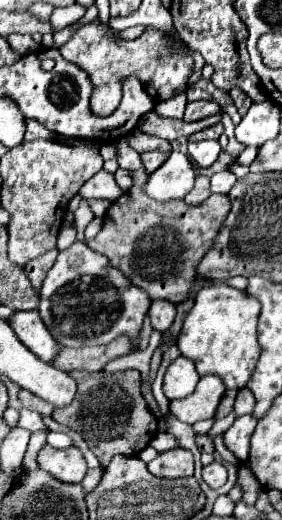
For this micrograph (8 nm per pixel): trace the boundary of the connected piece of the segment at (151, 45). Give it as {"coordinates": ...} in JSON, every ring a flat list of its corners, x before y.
{"coordinates":[[92,21,82,29,78,29,72,35,72,39,64,47,60,47,60,53,64,55,64,59,76,63,90,75,94,83,90,109,100,117,108,117,120,105,120,99,122,99,120,81,136,72,137,76,140,76,142,85,145,88,150,87,150,97,154,101,166,101,174,93,186,91,188,77,192,73,192,59,184,55,180,43,176,43,176,47,178,47,178,53,170,55,168,45,160,43,160,35,156,35,156,31,144,31,134,41,118,41,112,37,110,29,102,27,98,21]]}

